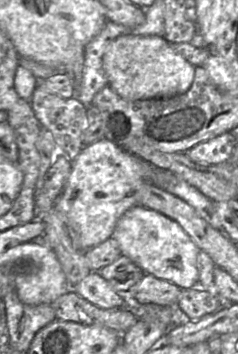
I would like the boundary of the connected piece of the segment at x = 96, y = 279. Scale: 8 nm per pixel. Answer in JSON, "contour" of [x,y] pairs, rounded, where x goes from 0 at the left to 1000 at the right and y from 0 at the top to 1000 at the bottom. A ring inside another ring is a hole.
{"contour":[[[382,766],[298,816],[416,870],[525,870],[529,836],[483,822],[412,766]]]}

